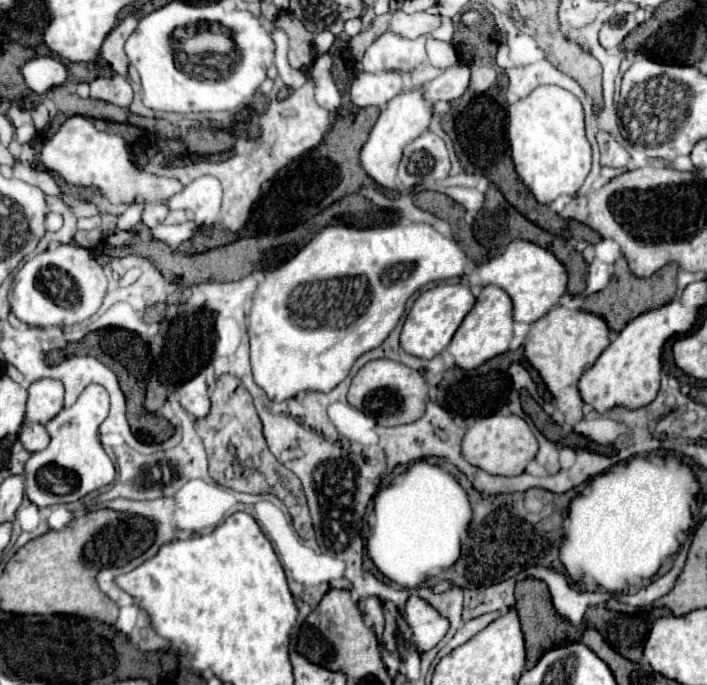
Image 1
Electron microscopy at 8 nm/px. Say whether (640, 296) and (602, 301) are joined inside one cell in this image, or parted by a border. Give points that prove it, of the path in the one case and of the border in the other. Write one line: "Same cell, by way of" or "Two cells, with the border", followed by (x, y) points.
Same cell, by way of (621, 298)

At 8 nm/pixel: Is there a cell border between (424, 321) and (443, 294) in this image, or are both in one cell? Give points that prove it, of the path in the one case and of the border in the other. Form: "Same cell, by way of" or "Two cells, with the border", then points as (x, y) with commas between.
Same cell, by way of (434, 307)

